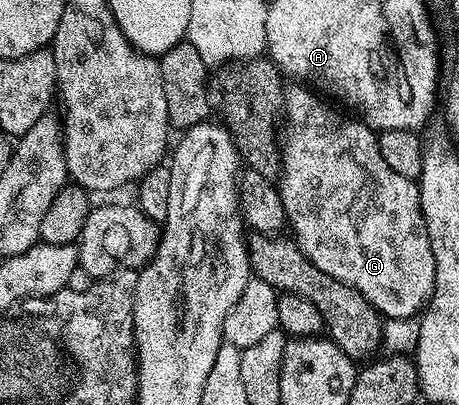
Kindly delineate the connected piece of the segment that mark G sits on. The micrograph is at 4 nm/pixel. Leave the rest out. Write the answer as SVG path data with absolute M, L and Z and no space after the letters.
M292 85L292 88L289 86L285 90L282 115L286 122L282 127L278 190L282 199L284 218L290 231L292 227L291 238L296 246L300 248L300 252L314 265L318 265L318 269L322 269L322 273L330 273L330 277L358 289L358 293L362 293L362 297L366 297L366 301L370 301L370 305L375 307L381 316L388 319L412 319L419 316L427 307L436 284L434 249L430 249L430 237L426 233L426 221L424 220L422 201L420 200L420 184L415 179L402 177L402 173L394 173L394 169L390 169L390 165L386 165L386 161L382 161L382 153L378 149L378 141L376 140L377 132L373 131L365 123L361 123L359 118L349 117L343 110L340 110L340 112L335 111L335 109L340 110L307 86Z

